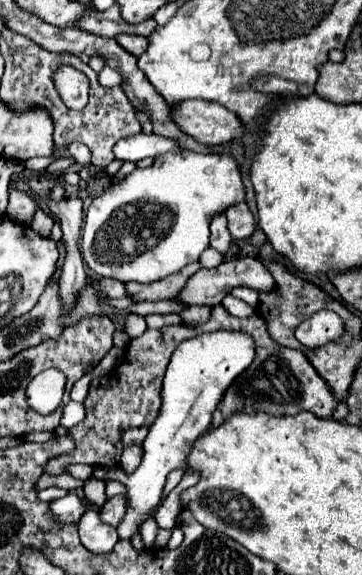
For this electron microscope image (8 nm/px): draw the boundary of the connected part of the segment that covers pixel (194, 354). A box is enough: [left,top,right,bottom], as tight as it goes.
[94,330,256,540]

